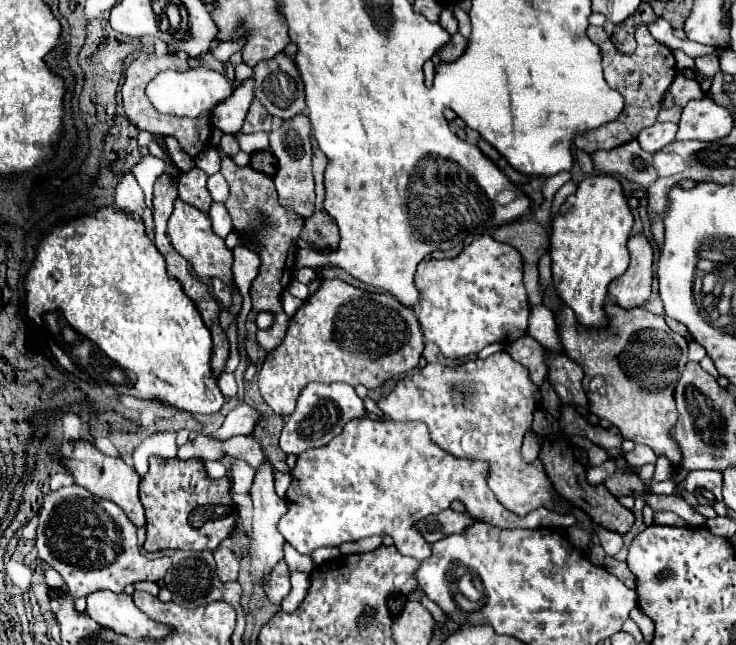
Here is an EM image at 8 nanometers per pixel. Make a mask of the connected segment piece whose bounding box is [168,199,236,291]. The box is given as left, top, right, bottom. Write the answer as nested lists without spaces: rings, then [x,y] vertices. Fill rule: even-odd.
[[[176,199],[174,211],[168,219],[168,235],[170,235],[172,247],[190,263],[190,267],[194,269],[194,273],[200,279],[218,277],[224,283],[228,283],[232,287],[232,291],[236,291],[236,285],[232,281],[232,263],[234,263],[232,249],[228,249],[224,239],[212,231],[212,221],[210,221],[208,213],[184,203],[182,199]]]

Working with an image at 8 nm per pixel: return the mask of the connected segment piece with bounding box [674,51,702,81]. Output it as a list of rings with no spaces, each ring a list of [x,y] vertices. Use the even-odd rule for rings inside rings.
[[[674,51],[674,57],[676,57],[676,65],[680,67],[680,69],[692,69],[694,73],[696,73],[696,81],[702,81],[702,75],[694,69],[694,59],[692,57],[688,57],[684,51]]]

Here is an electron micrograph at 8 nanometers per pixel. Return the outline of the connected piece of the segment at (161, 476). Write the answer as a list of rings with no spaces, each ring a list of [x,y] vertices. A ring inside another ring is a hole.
[[[150,457],[150,469],[140,483],[140,501],[146,509],[148,537],[146,551],[188,549],[188,551],[214,551],[228,539],[238,521],[236,505],[230,497],[232,481],[228,477],[210,479],[204,463],[198,459],[164,459]]]

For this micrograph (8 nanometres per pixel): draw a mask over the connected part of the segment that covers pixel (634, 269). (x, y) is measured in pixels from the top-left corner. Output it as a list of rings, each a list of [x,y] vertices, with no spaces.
[[[632,235],[628,239],[630,267],[624,275],[610,283],[610,295],[624,309],[644,305],[650,297],[652,287],[652,259],[654,251],[644,235]]]

